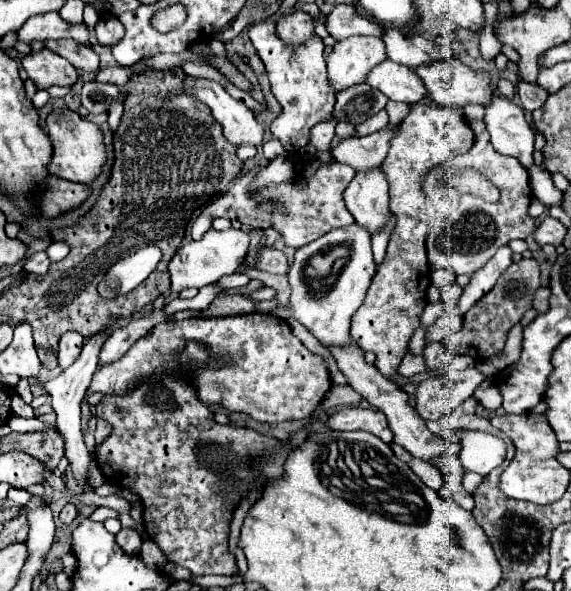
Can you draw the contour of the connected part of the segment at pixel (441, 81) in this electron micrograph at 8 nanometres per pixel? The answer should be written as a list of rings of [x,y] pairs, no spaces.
[[[451,58],[447,62],[433,62],[429,66],[421,66],[415,68],[415,72],[423,78],[427,90],[429,90],[429,98],[437,104],[443,106],[455,106],[455,108],[463,108],[467,104],[487,104],[487,98],[491,98],[493,88],[491,88],[491,72],[489,70],[475,70],[465,66],[463,62],[459,62],[457,58]]]

